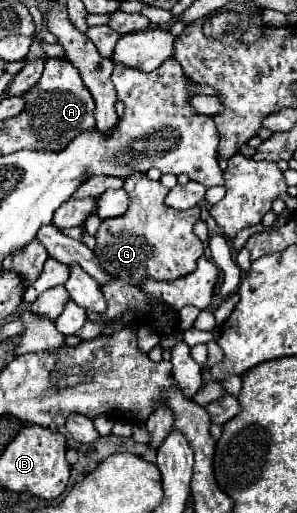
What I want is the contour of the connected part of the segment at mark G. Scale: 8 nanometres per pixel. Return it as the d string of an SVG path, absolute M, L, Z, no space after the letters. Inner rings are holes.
M132 173L124 179L124 189L130 195L130 207L124 215L116 219L106 219L96 233L96 255L112 275L118 275L116 283L102 285L102 293L108 303L108 311L104 315L88 315L90 321L108 321L122 317L126 311L136 307L148 307L150 317L146 321L158 333L172 333L176 327L176 311L164 307L156 299L146 299L140 295L140 287L136 281L142 277L152 279L178 279L196 269L198 257L204 253L204 245L194 235L194 225L200 221L200 209L192 207L188 211L176 211L164 205L164 197L168 193L160 181L148 179L146 173Z

